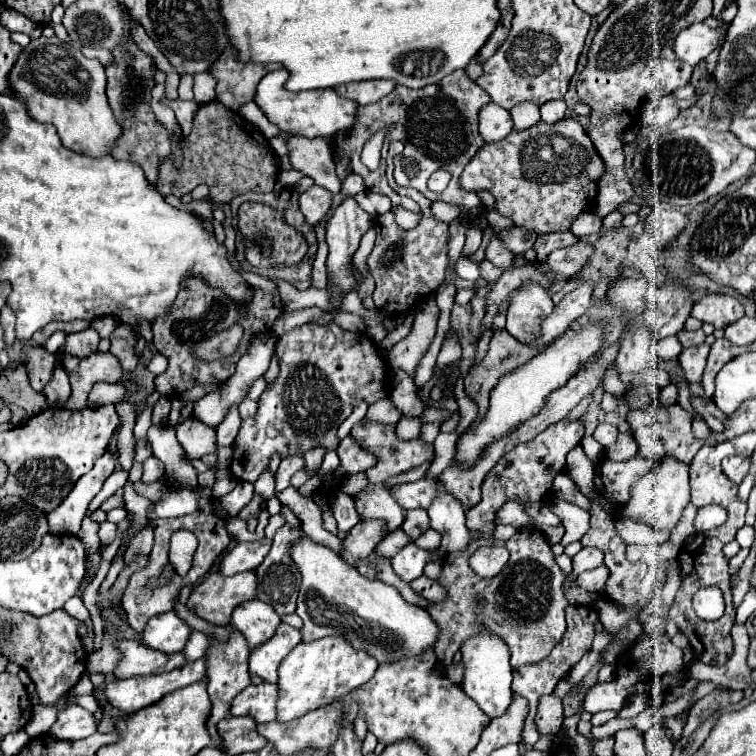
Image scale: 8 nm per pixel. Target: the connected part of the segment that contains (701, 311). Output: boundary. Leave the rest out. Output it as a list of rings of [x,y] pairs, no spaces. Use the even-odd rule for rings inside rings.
[[[707,293],[701,301],[693,305],[693,317],[715,325],[715,329],[725,329],[729,323],[745,315],[745,307],[739,299],[723,293]]]

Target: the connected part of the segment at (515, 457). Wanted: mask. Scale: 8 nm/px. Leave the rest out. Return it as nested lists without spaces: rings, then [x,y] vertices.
[[[579,421],[569,423],[553,423],[543,433],[539,433],[529,443],[517,445],[513,451],[505,453],[501,463],[497,463],[481,485],[481,501],[465,513],[466,526],[472,531],[492,534],[495,525],[495,511],[507,501],[521,501],[521,499],[545,499],[551,495],[553,477],[565,467],[565,455],[581,441],[583,425]]]

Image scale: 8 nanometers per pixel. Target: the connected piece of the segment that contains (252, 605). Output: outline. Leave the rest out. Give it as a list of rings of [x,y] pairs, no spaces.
[[[259,599],[241,603],[241,607],[233,611],[233,619],[231,619],[231,627],[247,639],[249,651],[267,643],[267,639],[275,635],[279,623],[281,619],[275,613],[275,609]]]

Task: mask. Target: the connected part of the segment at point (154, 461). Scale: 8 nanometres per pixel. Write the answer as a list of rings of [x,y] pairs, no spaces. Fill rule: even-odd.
[[[149,457],[143,461],[143,483],[151,483],[151,481],[157,481],[161,479],[165,473],[165,467],[163,463],[157,459],[157,457]]]

